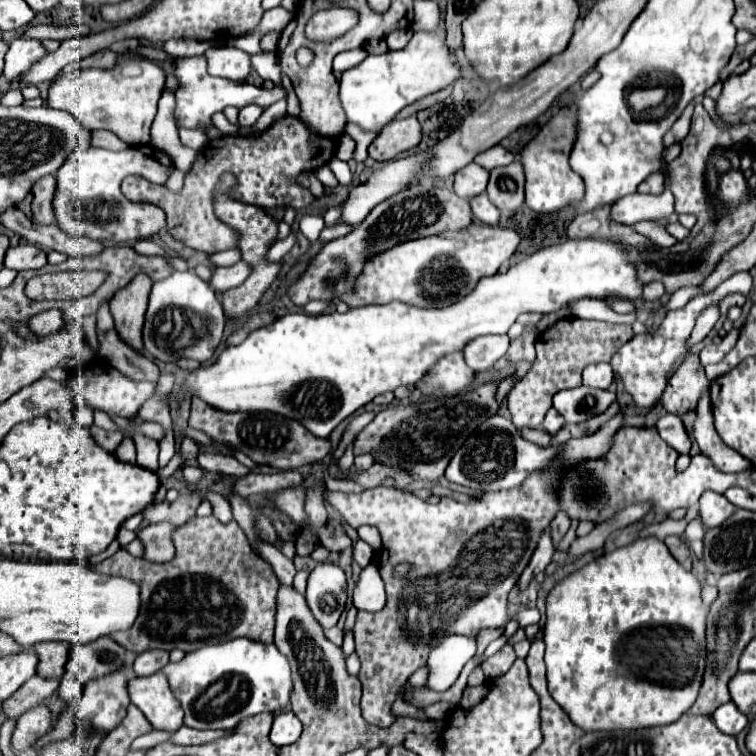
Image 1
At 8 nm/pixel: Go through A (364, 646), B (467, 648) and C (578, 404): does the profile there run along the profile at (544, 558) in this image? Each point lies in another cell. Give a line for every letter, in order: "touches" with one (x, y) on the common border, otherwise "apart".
A: touches (531, 555)
B: apart
C: apart

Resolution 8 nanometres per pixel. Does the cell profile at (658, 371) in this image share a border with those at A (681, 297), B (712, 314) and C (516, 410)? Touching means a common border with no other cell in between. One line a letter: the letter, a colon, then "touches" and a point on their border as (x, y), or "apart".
A: touches (684, 304)
B: touches (695, 322)
C: touches (621, 347)

